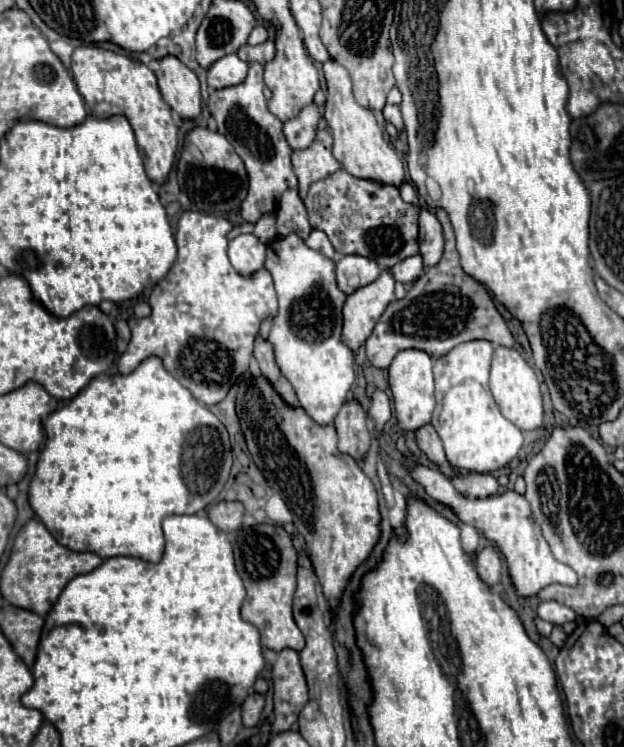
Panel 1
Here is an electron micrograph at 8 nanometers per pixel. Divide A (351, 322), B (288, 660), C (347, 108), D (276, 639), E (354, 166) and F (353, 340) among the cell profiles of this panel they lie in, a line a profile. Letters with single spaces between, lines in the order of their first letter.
A F
B
C E
D

